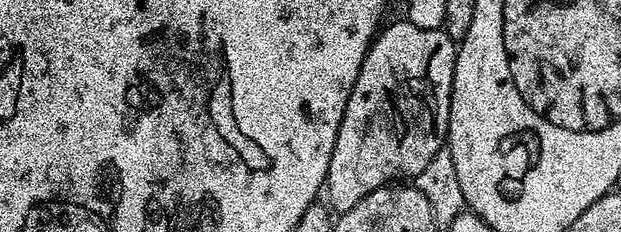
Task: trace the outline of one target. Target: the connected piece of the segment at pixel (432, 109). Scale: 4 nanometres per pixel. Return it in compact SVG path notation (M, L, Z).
M401 18L394 24L386 23L384 27L374 36L372 44L369 45L369 53L363 58L363 66L359 70L359 78L351 90L351 98L347 98L347 110L343 114L343 122L339 126L339 134L335 138L335 150L331 154L331 166L327 170L325 179L324 195L329 195L327 204L334 213L340 214L351 210L355 202L363 202L367 194L375 190L384 188L394 182L409 182L419 174L423 174L424 168L431 163L431 158L439 154L439 150L446 147L447 137L449 135L449 99L453 89L453 71L457 61L458 45L441 28L424 28L415 26L407 18Z

